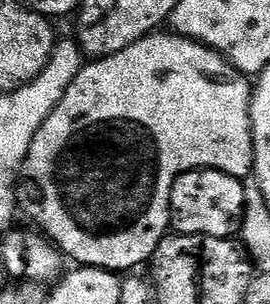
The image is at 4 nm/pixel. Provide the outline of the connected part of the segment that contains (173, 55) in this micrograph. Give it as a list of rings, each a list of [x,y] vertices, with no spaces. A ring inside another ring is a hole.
[[[155,31],[149,37],[132,43],[132,47],[124,47],[111,57],[99,57],[83,64],[80,75],[72,79],[72,87],[64,91],[64,99],[44,119],[44,127],[36,131],[36,139],[32,139],[32,147],[26,156],[24,166],[25,180],[34,185],[23,184],[20,189],[20,209],[27,213],[33,224],[45,236],[49,237],[67,258],[70,257],[82,267],[92,269],[109,269],[111,271],[134,271],[137,265],[145,266],[154,256],[156,247],[168,235],[170,223],[170,196],[174,180],[181,173],[191,173],[193,169],[219,169],[239,179],[246,179],[254,172],[254,133],[250,127],[250,98],[252,81],[245,73],[239,73],[225,57],[217,51],[201,45],[190,37],[180,37],[173,31]]]

